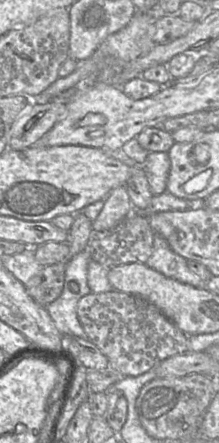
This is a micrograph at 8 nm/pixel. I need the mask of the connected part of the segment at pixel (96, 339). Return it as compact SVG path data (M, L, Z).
M117 290L102 293L91 292L79 300L77 315L88 340L108 358L110 368L120 372L123 376L139 376L172 356L188 352L188 336L158 308L142 297Z

